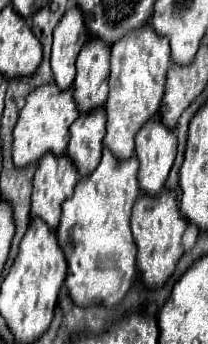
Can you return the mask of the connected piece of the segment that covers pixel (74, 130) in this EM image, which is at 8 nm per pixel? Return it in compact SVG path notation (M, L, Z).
M104 107L82 113L70 127L70 143L66 153L76 163L80 177L90 175L102 157L102 139L106 135Z

